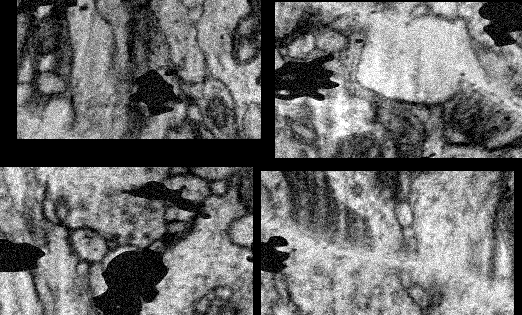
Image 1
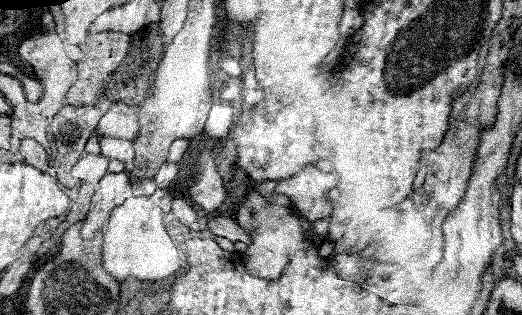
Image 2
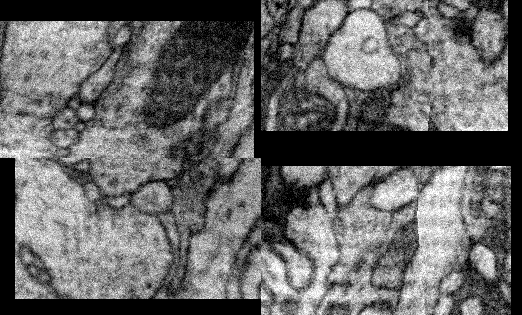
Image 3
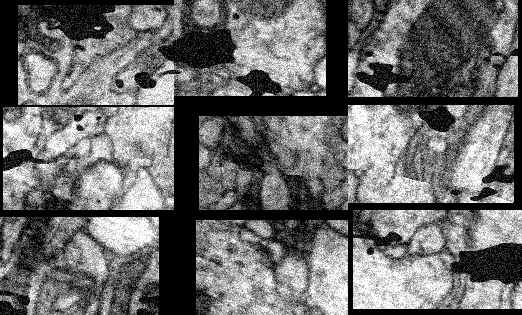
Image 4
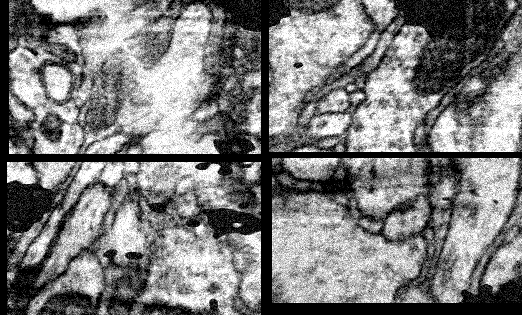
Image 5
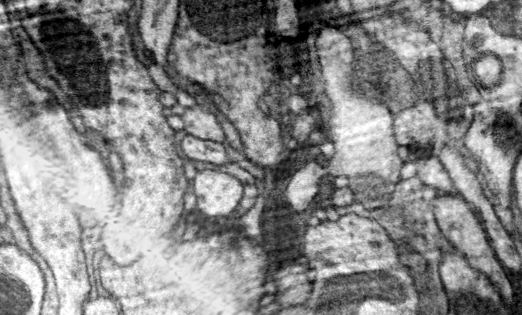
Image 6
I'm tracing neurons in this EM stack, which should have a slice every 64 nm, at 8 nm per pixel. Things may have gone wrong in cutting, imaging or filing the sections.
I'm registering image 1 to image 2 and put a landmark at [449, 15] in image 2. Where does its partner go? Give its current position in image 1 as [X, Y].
[324, 202]

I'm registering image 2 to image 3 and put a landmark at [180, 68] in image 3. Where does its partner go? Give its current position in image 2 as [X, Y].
[414, 52]

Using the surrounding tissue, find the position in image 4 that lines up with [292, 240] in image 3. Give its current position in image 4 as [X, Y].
[38, 47]

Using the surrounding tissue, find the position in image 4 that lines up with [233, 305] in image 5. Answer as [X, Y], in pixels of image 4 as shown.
[268, 299]

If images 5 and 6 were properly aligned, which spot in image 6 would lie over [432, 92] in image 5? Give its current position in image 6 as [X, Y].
[93, 112]

